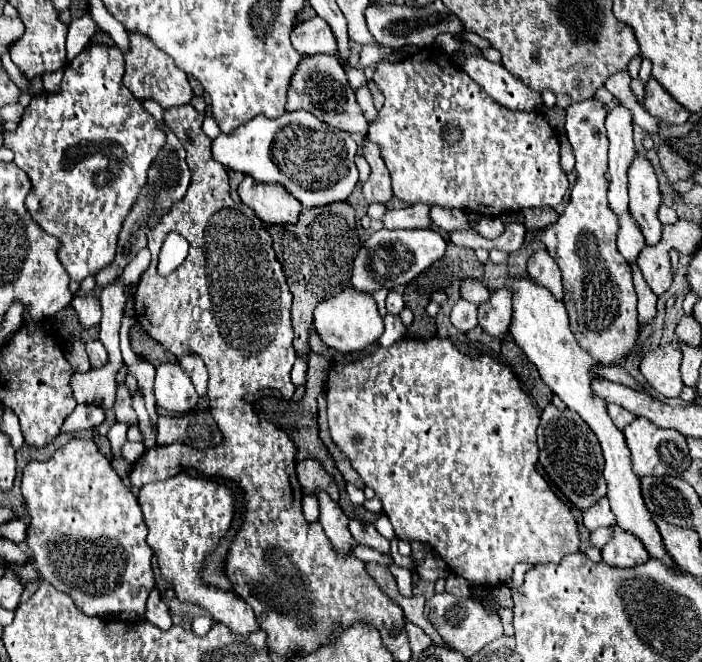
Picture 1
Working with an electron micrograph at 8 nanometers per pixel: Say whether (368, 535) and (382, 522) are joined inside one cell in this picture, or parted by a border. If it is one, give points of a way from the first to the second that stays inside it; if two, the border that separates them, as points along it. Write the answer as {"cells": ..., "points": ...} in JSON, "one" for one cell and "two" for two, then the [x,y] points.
{"cells":"two","points":[[374,524],[377,528],[377,531],[383,537],[385,537],[387,541],[390,542]]}

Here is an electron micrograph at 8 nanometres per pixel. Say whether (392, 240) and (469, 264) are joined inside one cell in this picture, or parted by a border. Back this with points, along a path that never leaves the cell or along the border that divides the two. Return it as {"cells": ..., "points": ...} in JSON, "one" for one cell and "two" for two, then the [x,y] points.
{"cells":"two","points":[[402,287],[409,284],[423,271],[426,271],[433,263],[442,259],[446,253],[446,245]]}

